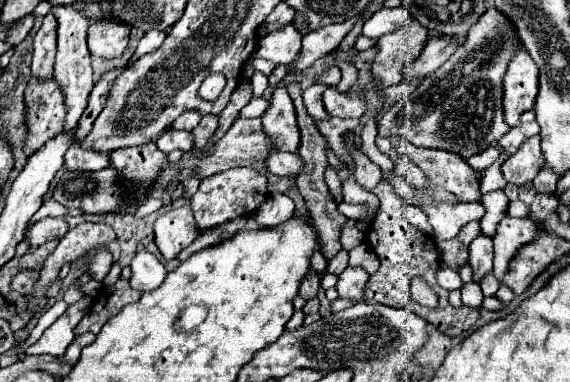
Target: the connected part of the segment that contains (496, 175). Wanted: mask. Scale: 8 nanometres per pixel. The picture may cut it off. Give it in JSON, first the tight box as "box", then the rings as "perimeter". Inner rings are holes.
{"box":[480,153,508,195],"perimeter":[[[500,153],[498,161],[492,167],[486,169],[486,173],[482,175],[482,185],[480,185],[480,193],[482,195],[486,195],[490,191],[496,191],[496,189],[504,189],[508,185],[506,179],[504,179],[504,175],[502,175],[502,171],[500,171],[500,167],[502,167],[502,163],[506,159],[508,159],[508,155],[506,153]]]}

